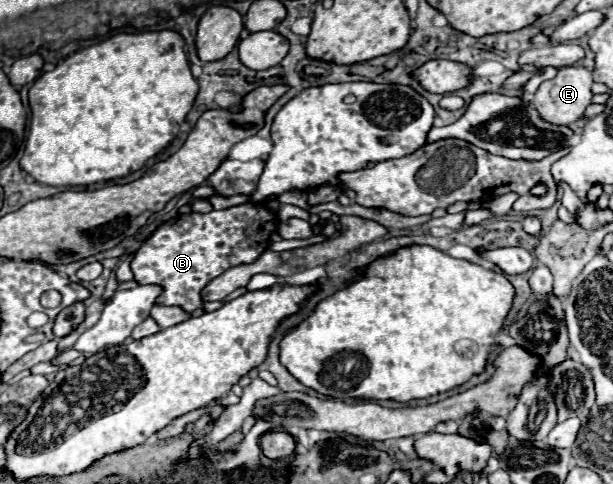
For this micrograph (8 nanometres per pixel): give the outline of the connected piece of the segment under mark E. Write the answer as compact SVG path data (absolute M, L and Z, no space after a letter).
M572 65L572 67L562 67L558 69L556 77L550 81L544 81L536 95L534 95L534 107L538 113L556 125L570 125L574 121L580 121L584 117L586 107L592 103L592 71L588 71L584 65Z

